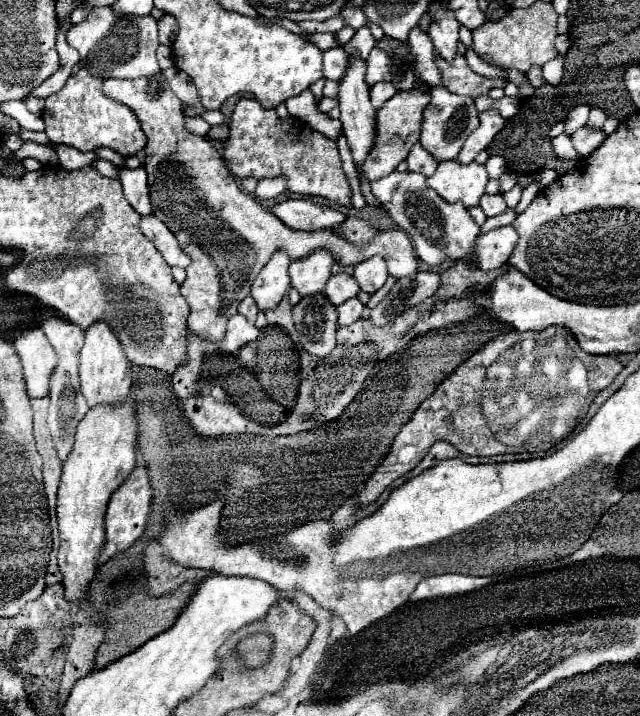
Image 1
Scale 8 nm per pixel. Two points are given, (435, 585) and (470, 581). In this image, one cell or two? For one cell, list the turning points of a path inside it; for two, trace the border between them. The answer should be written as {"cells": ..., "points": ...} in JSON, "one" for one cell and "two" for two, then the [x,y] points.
{"cells":"one","points":[[453,585]]}

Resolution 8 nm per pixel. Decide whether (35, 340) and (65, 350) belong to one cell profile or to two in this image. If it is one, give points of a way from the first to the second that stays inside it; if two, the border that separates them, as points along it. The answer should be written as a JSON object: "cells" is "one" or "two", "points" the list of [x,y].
{"cells":"two","points":[[40,327],[48,337],[57,356],[57,364],[51,373],[49,394],[47,396]]}

